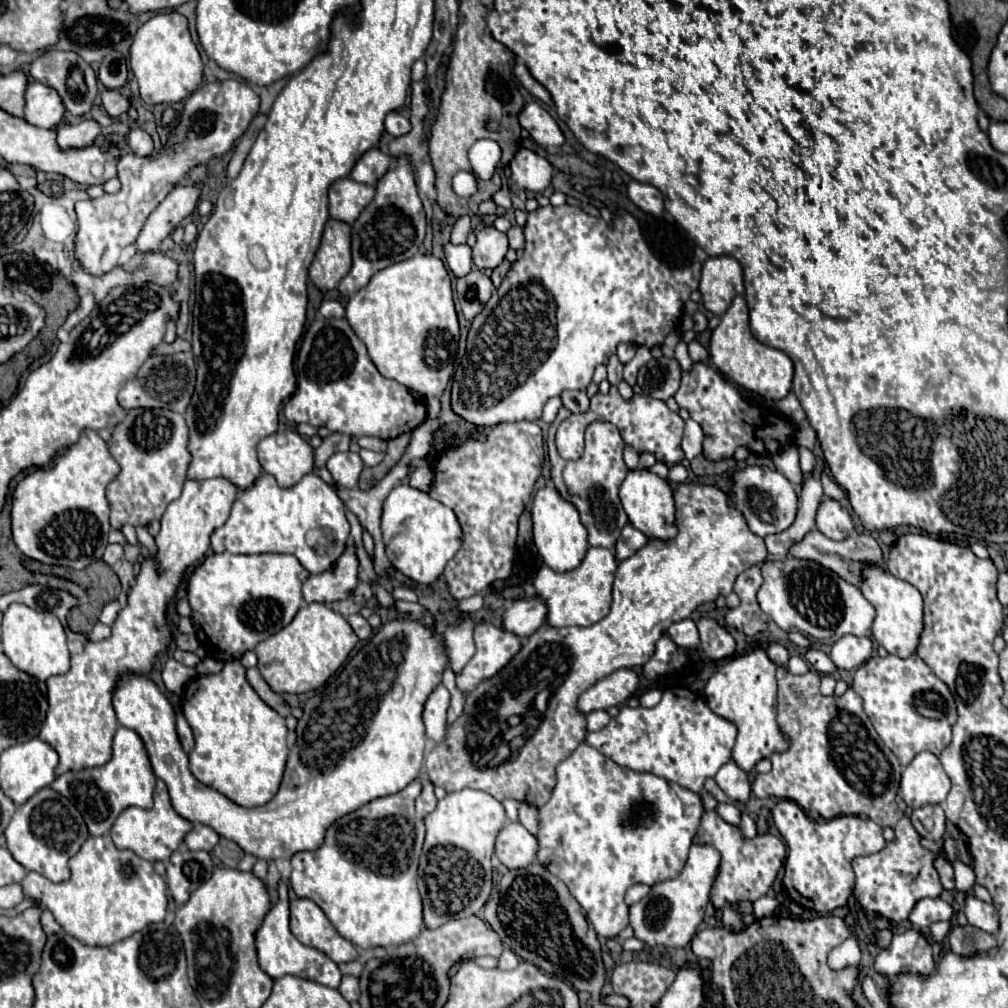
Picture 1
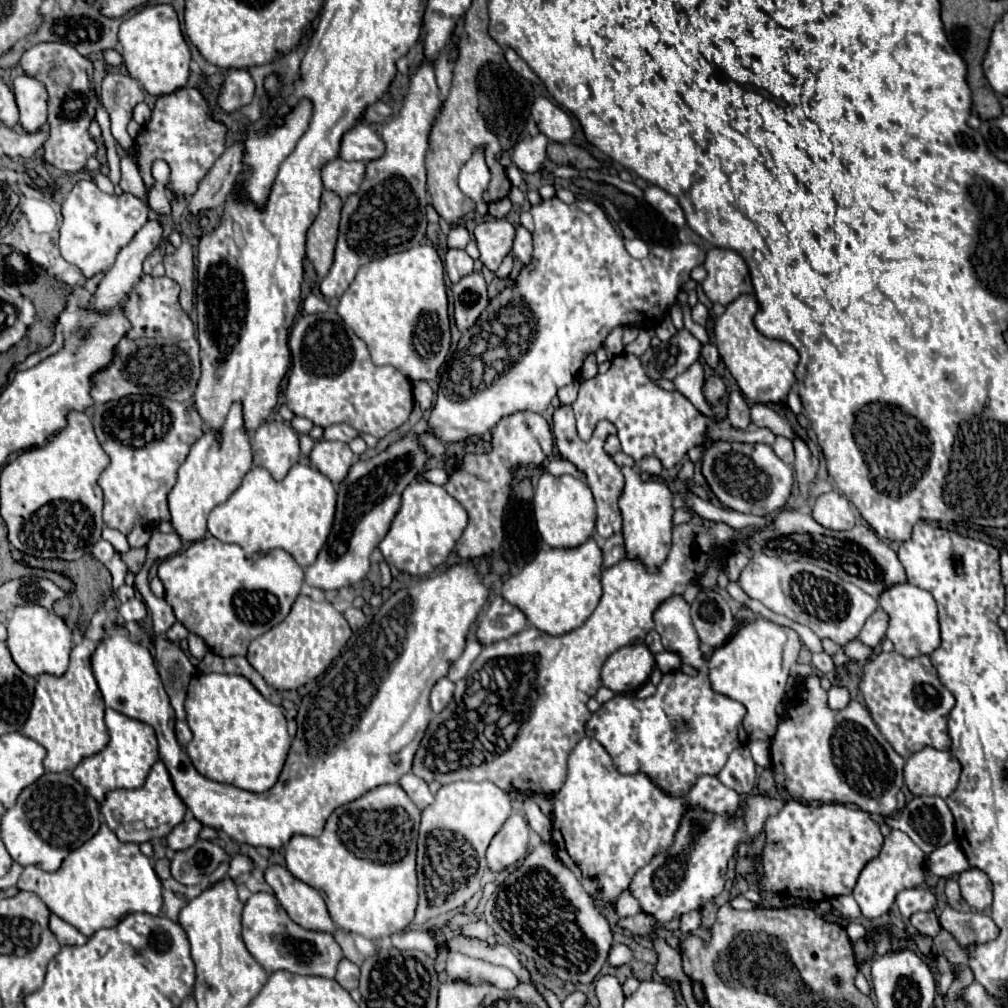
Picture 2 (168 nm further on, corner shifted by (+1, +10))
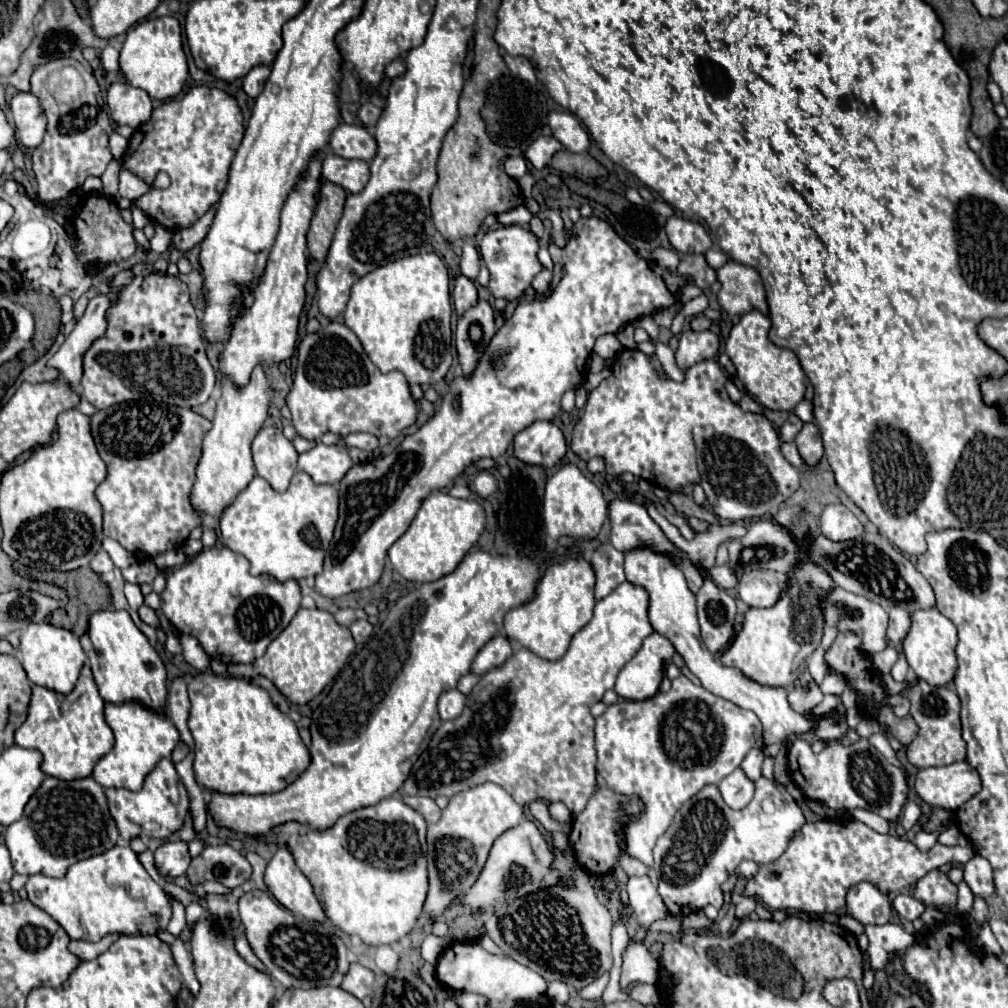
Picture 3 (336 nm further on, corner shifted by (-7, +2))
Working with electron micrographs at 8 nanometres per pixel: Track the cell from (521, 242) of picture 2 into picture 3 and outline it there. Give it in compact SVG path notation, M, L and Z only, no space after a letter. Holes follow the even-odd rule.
M542 268L542 270L534 276L534 280L532 280L532 288L534 288L538 294L542 294L542 292L548 290L550 282L552 282L552 274L550 274L550 270L548 270L548 268Z

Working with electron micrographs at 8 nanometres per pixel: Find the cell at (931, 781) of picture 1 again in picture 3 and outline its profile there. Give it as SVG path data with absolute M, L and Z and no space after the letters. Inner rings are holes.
M954 762L942 768L922 768L916 774L914 788L926 804L956 810L978 794L982 784L968 762Z

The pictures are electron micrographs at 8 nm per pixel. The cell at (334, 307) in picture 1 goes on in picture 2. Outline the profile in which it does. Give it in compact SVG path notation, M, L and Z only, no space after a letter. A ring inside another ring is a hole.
M310 294L302 303L302 310L307 314L325 312L329 308L326 301L321 296Z

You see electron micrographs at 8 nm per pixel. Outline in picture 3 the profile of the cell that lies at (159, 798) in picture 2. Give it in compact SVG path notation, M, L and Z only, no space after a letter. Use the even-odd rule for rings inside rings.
M162 758L156 764L156 768L146 776L140 792L130 792L124 788L108 788L106 798L110 814L118 826L118 832L126 842L142 834L148 838L170 838L184 826L184 818L190 814L190 796L170 758Z

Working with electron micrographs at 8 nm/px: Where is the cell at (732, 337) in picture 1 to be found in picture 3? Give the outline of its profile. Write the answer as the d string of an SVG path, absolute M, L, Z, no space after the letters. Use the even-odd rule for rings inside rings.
M758 310L746 312L738 324L732 326L730 336L726 340L726 354L730 356L740 382L746 392L760 402L764 408L792 412L794 406L804 398L806 392L806 374L798 356L792 350L782 350L774 346L768 338L770 318Z

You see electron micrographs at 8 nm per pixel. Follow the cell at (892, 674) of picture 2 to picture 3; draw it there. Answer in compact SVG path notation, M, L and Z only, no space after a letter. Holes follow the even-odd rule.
M920 678L910 680L902 696L910 700L910 716L918 724L918 734L904 748L910 764L918 768L926 766L946 766L966 758L966 742L960 734L960 700L950 686L932 686Z

